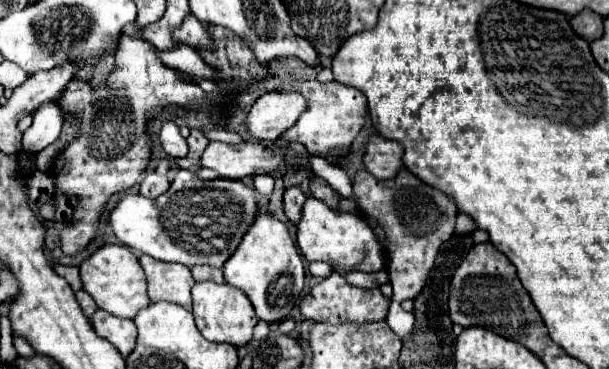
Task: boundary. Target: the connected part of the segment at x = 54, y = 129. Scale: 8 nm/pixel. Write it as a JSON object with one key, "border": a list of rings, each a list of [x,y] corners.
{"border":[[[42,103],[34,113],[32,127],[22,137],[22,149],[28,153],[40,153],[52,145],[62,131],[62,111],[52,103]]]}

